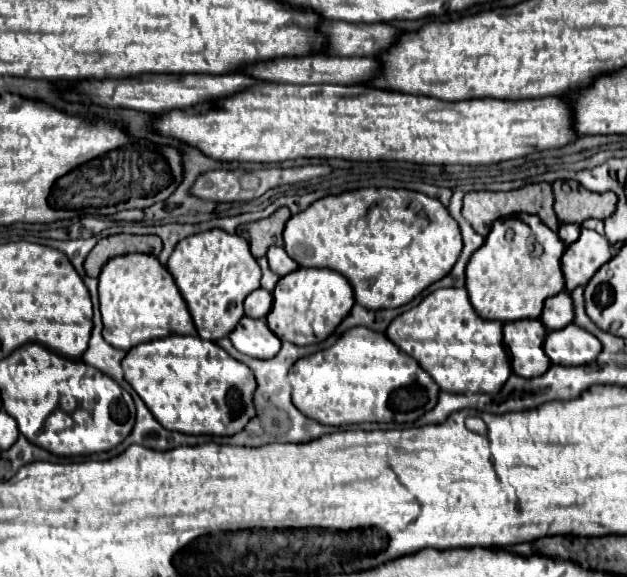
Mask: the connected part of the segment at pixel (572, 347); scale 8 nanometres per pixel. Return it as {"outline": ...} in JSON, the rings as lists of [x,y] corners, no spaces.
{"outline":[[[577,324],[563,330],[551,330],[543,344],[545,354],[553,364],[581,366],[593,362],[601,352],[601,342]]]}

